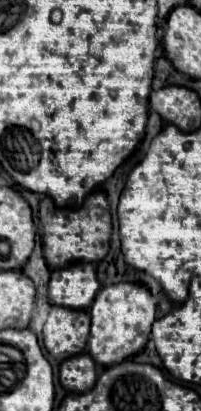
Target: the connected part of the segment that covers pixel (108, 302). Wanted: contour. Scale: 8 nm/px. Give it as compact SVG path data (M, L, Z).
M116 283L98 291L90 307L92 331L88 339L88 353L100 365L120 363L144 349L152 321L156 319L156 303L150 291L136 283Z

